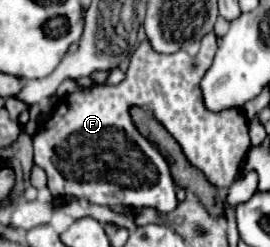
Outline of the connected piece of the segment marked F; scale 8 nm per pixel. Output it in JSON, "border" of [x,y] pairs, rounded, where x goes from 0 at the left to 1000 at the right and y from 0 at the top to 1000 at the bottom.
{"border":[[[770,138],[748,158],[748,198],[722,227],[693,223],[681,202],[641,223],[596,223],[574,215],[544,166],[530,166],[485,223],[485,255],[470,279],[470,312],[433,352],[359,344],[344,360],[285,360],[278,377],[248,385],[233,401],[241,441],[219,449],[219,417],[204,425],[204,449],[181,466],[181,482],[144,514],[144,530],[122,547],[122,611],[130,611],[130,668],[167,684],[174,700],[174,757],[189,773],[196,806],[263,814],[263,806],[322,806],[330,822],[396,830],[396,838],[567,838],[596,862],[626,862],[648,846],[648,741],[611,676],[589,676],[589,619],[559,595],[544,563],[530,563],[522,538],[507,538],[478,433],[567,433],[567,466],[611,506],[611,522],[663,571],[678,619],[696,652],[733,684],[796,757],[833,765],[856,749],[856,733],[878,717],[885,692],[885,644],[900,619],[930,595],[922,538],[915,538],[915,482],[900,449],[819,449],[781,457],[759,449],[744,417],[744,368],[730,368],[744,304],[774,279],[774,255],[789,247],[804,206],[804,150]]]}

